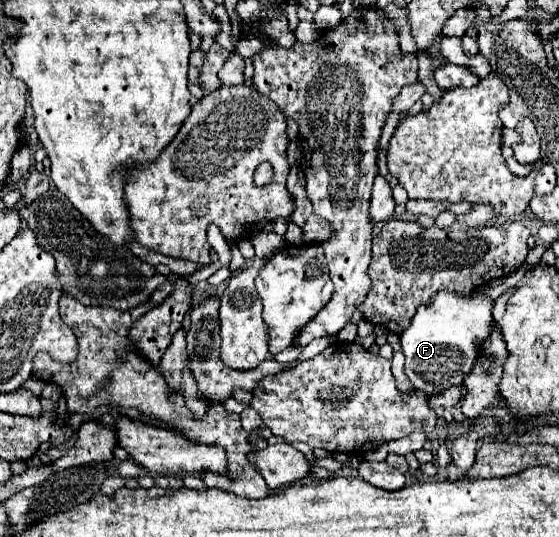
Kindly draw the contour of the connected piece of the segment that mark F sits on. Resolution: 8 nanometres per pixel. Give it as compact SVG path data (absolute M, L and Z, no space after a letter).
M437 292L429 304L419 306L411 326L401 334L405 374L413 388L435 394L463 384L477 358L477 344L491 332L491 320L491 300L485 294L457 296L453 292Z

